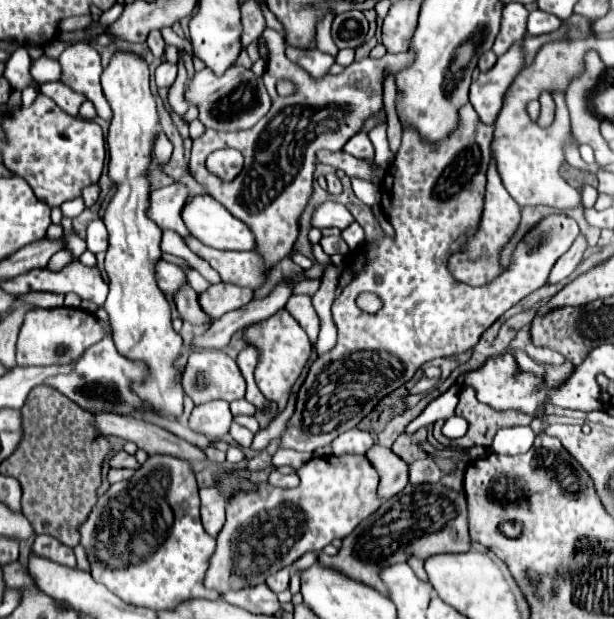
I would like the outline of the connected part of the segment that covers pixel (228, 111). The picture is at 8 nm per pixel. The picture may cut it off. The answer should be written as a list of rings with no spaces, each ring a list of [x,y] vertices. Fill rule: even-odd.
[[[231,65],[221,77],[215,75],[211,69],[203,69],[195,73],[193,81],[185,89],[185,99],[189,105],[199,107],[199,119],[203,121],[203,125],[217,131],[249,129],[271,107],[271,99],[267,95],[265,85],[261,83],[261,77],[241,65]]]

